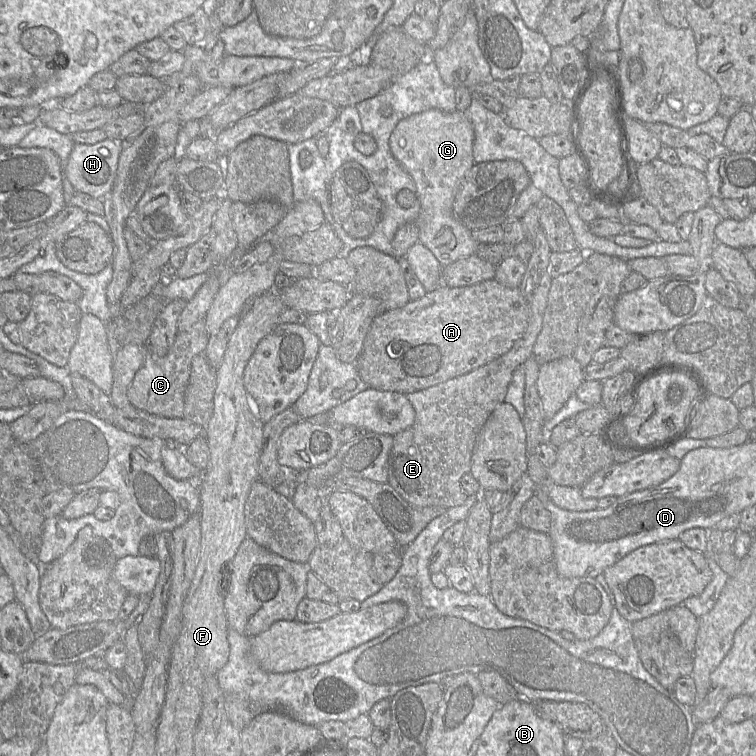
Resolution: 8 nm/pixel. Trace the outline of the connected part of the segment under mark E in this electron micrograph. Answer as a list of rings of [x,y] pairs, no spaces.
[[[541,228],[533,245],[533,253],[519,285],[519,291],[530,309],[523,335],[506,353],[491,362],[443,383],[406,394],[415,410],[415,421],[406,430],[393,435],[387,483],[413,506],[451,508],[468,499],[461,489],[460,479],[470,472],[477,436],[494,408],[504,402],[515,369],[533,355],[533,347],[542,328],[553,279],[548,272],[552,251]]]

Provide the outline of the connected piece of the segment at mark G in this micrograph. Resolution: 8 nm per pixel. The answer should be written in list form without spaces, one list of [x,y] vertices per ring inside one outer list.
[[[429,109],[417,114],[413,114],[408,116],[398,122],[394,130],[392,131],[389,138],[389,147],[392,152],[394,158],[402,165],[402,167],[409,173],[409,175],[414,180],[416,186],[416,195],[418,197],[420,203],[420,212],[416,219],[416,224],[419,228],[419,242],[422,243],[425,247],[427,247],[436,259],[439,261],[441,266],[444,268],[453,262],[465,258],[467,256],[473,255],[476,253],[478,242],[472,237],[472,231],[462,225],[459,221],[457,221],[453,215],[453,202],[455,199],[455,195],[458,191],[459,185],[464,178],[465,174],[473,167],[475,164],[473,158],[473,142],[474,142],[474,129],[472,123],[466,117],[464,112],[462,111],[454,111],[454,112],[444,112],[439,109]]]

